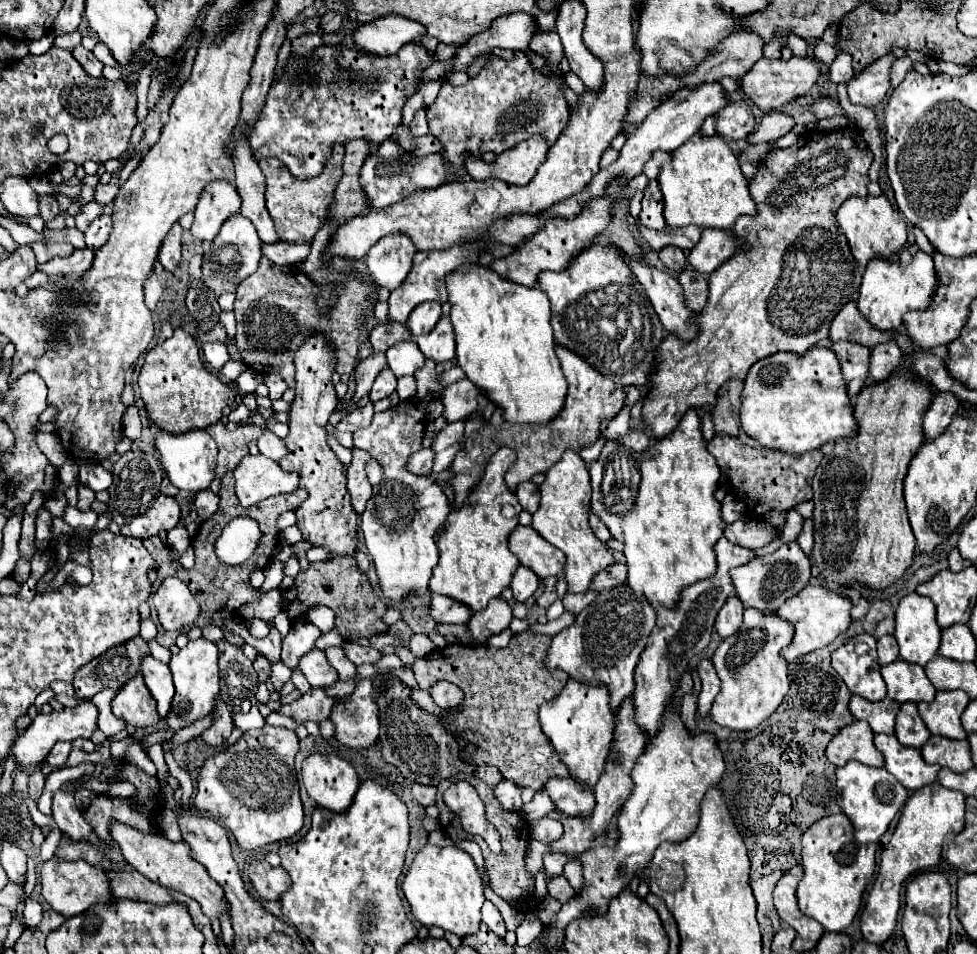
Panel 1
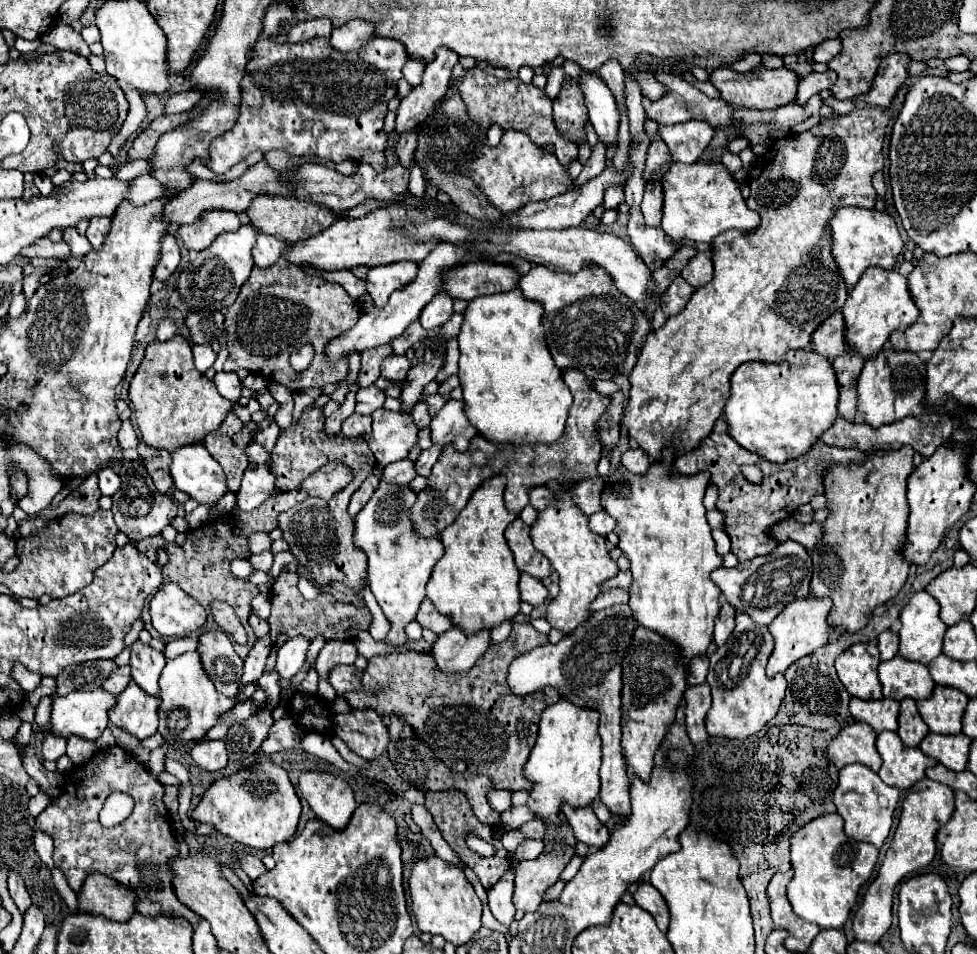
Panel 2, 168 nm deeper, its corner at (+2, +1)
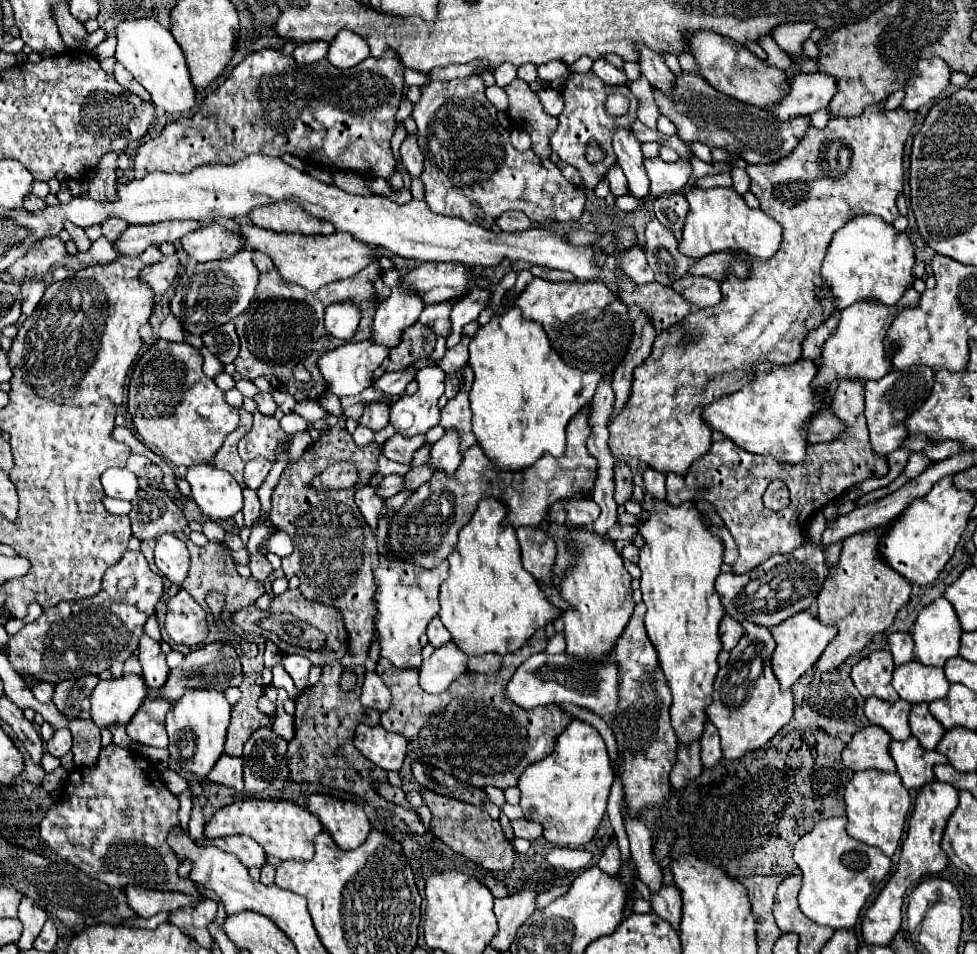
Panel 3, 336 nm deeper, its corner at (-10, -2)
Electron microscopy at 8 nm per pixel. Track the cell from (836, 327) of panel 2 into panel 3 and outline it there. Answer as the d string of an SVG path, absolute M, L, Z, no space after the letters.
M836 312L820 326L820 328L816 328L816 330L812 330L810 334L808 334L808 338L804 340L804 344L802 344L802 358L804 360L812 360L812 362L820 362L820 354L822 354L822 344L828 340L828 336L836 330L836 324L838 324L838 318L840 316L836 316Z

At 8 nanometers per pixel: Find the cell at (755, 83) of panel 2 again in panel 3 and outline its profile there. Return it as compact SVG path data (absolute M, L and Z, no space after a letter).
M696 32L696 36L688 36L688 52L694 56L702 78L716 90L758 106L758 108L772 108L780 102L788 92L788 76L786 72L770 66L766 60L754 56L746 46L736 44L716 32Z

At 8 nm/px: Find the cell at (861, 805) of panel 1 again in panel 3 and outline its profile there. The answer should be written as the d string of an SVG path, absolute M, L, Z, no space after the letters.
M862 770L852 776L844 792L848 834L868 846L880 848L886 856L892 856L898 848L898 842L904 832L906 814L910 808L910 794L904 788L900 776L880 772L880 770Z

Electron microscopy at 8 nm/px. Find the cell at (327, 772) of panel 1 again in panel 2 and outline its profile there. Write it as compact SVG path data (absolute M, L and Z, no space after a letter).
M304 771L298 785L312 811L324 823L342 829L350 821L356 799L352 787L342 777L326 771Z

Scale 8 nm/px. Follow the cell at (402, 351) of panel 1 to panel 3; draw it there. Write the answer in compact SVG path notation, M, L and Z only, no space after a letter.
M418 360L416 364L404 368L404 370L398 370L398 372L384 372L384 376L376 378L374 380L374 388L380 390L382 394L388 394L388 396L396 396L396 394L404 394L406 390L406 384L412 382L416 378L416 372L424 366L428 366L430 360Z

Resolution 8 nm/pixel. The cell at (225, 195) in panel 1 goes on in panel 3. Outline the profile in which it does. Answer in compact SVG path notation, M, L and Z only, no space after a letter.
M216 222L212 226L186 234L180 240L180 244L188 252L188 256L194 258L196 262L224 260L244 248L240 236L228 232L224 226L220 226Z

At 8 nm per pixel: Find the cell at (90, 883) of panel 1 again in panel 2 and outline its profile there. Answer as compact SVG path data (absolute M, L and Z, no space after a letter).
M92 873L88 881L84 881L84 889L78 893L78 911L102 915L112 921L128 921L134 913L136 895L126 887L118 885L110 877L100 873Z

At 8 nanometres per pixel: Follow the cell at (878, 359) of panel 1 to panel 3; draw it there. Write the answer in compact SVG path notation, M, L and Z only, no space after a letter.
M908 368L908 370L892 370L880 380L868 380L864 384L864 416L870 432L870 446L876 456L888 456L898 450L908 436L904 420L924 404L930 396L934 384L934 370L932 368Z

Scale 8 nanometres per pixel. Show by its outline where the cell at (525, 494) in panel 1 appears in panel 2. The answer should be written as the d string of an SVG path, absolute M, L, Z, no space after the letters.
M534 487L534 489L530 489L528 497L530 497L530 505L536 511L542 511L548 505L548 501L552 499L552 491L546 489L546 487Z

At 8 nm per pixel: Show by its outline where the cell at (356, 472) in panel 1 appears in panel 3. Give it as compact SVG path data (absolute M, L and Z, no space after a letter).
M374 486L358 488L356 494L354 494L354 500L356 500L356 504L358 504L364 520L368 522L368 526L374 530L378 526L378 520L386 516L384 502L382 502L382 498L376 496L376 488Z

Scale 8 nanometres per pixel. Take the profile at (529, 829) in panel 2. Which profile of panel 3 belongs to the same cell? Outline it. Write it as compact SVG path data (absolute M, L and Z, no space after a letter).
M510 820L510 826L512 826L512 832L516 838L524 838L524 840L536 840L540 834L542 834L542 828L540 824L536 822L528 822L528 820Z

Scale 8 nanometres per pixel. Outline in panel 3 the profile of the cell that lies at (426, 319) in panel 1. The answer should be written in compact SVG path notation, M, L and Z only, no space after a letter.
M472 288L468 292L468 296L464 296L462 300L458 300L452 308L452 314L450 314L450 320L452 320L452 334L450 338L446 340L448 346L456 346L462 338L462 328L476 320L478 314L488 306L488 300L490 300L492 292L486 290L486 288Z

